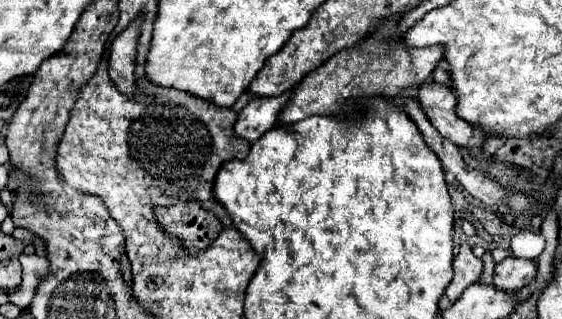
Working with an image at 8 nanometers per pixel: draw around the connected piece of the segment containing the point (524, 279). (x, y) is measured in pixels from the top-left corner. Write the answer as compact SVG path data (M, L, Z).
M508 256L495 266L495 286L501 290L519 290L527 286L537 274L537 264L533 260Z

